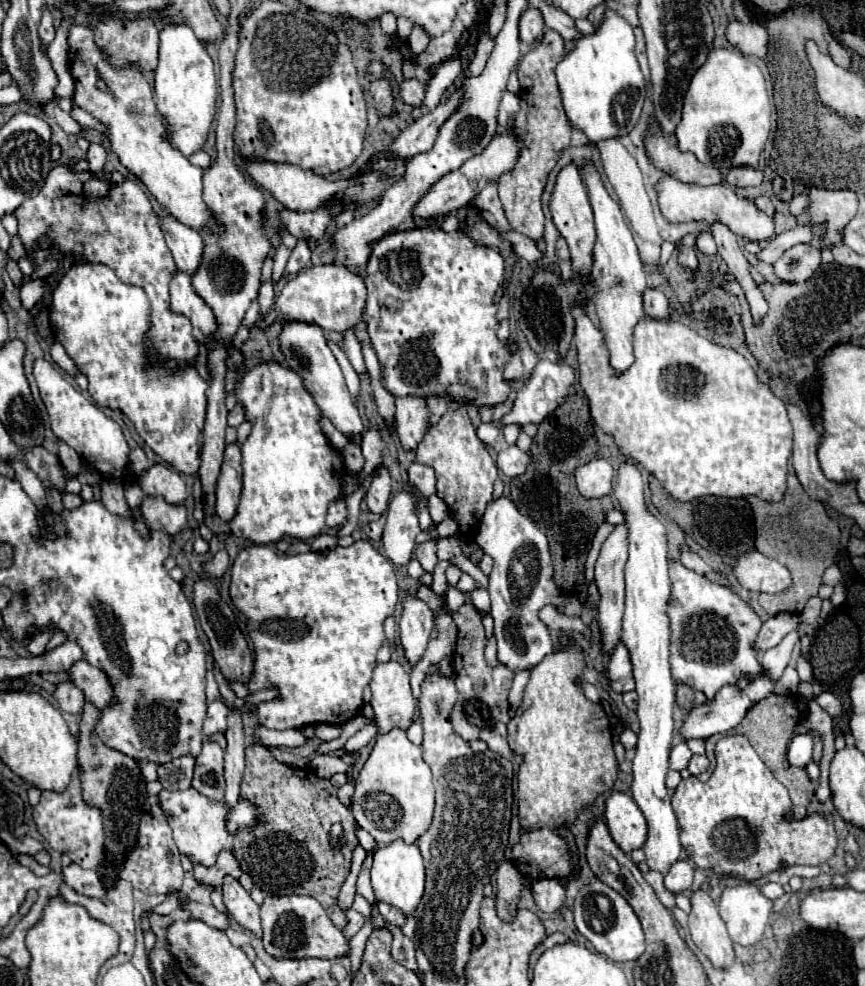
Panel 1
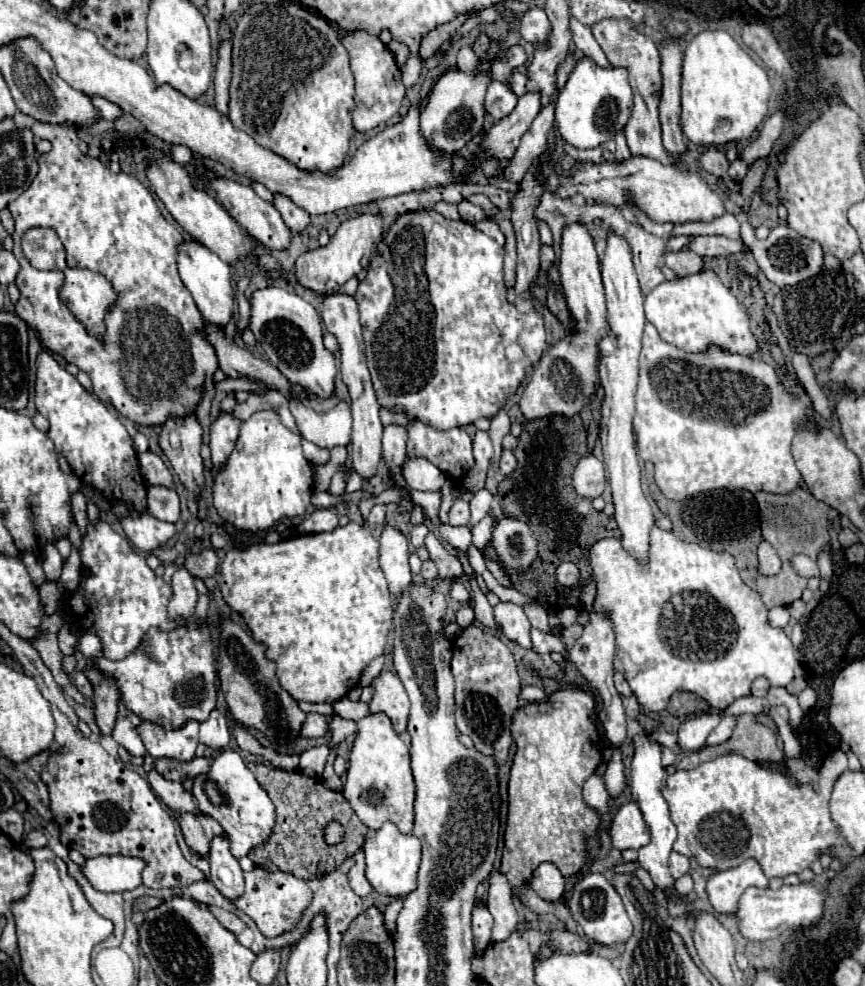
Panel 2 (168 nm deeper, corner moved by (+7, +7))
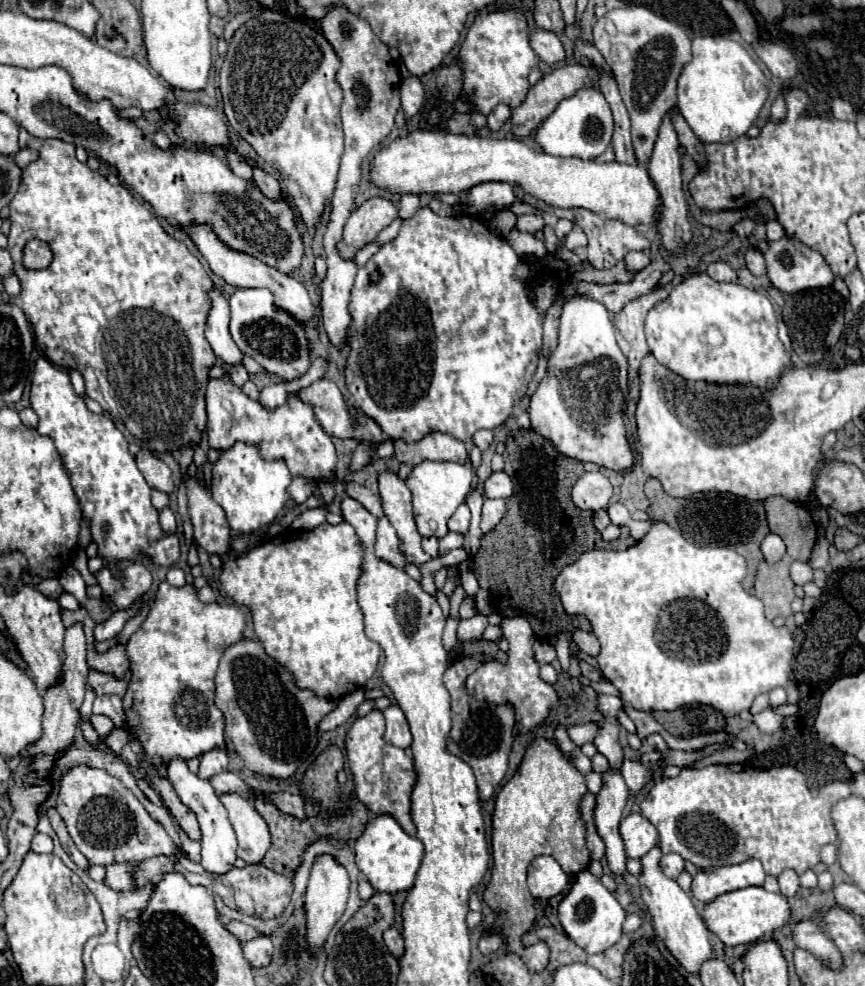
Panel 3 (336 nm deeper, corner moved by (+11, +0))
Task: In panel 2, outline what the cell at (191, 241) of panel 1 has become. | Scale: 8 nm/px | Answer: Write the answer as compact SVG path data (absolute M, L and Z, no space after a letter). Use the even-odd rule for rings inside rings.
M184 240L184 244L178 246L178 274L184 282L184 286L190 290L196 306L200 308L202 316L218 326L226 326L228 320L232 318L234 312L234 296L232 296L232 286L230 286L230 266L222 262L214 252L210 252L204 244L196 240Z

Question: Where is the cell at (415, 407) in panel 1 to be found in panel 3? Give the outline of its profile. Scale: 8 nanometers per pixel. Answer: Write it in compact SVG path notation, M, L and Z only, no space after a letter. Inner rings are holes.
M386 471L378 479L380 497L384 505L384 515L396 529L400 537L400 551L406 557L406 563L420 567L432 557L422 551L422 535L416 529L412 513L412 493L406 483L392 471Z

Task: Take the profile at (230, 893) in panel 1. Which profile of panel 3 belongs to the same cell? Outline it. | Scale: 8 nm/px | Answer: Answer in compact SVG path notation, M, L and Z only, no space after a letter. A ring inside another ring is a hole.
M172 759L168 765L166 765L166 771L168 771L168 779L172 781L180 801L192 809L196 813L196 819L198 819L198 825L202 829L202 867L210 873L226 873L228 869L234 867L234 861L236 861L236 835L234 835L234 829L228 821L228 811L224 809L218 793L214 791L214 787L208 783L208 781L202 781L198 779L198 775L190 773L188 767L186 767L186 761L184 759Z

